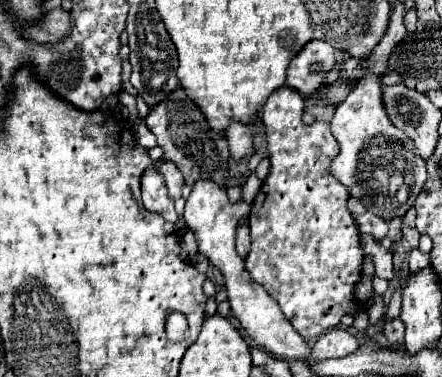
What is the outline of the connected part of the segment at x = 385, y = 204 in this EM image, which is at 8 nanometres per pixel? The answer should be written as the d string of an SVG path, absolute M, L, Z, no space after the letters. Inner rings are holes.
M369 74L357 82L347 100L337 106L331 120L331 130L341 146L339 156L331 164L331 172L337 176L337 180L343 180L351 196L359 198L369 210L375 210L375 216L383 220L403 218L405 212L415 204L415 198L395 194L401 186L411 190L413 184L419 184L419 178L425 178L425 162L419 156L413 140L389 120L383 106L379 76Z

